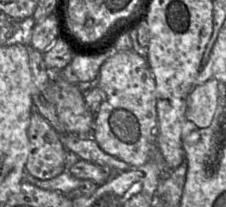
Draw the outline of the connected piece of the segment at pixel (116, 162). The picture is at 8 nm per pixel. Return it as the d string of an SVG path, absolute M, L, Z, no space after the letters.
M59 134L65 149L74 152L80 159L92 162L104 169L119 172L131 169L126 162L104 152L93 137L79 138L74 134Z

